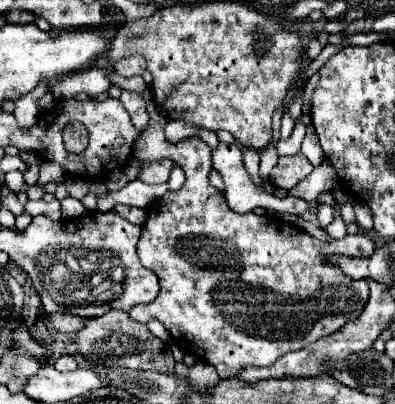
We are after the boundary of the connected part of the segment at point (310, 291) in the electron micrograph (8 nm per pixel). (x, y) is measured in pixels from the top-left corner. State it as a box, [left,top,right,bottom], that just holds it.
[128,102,374,378]

